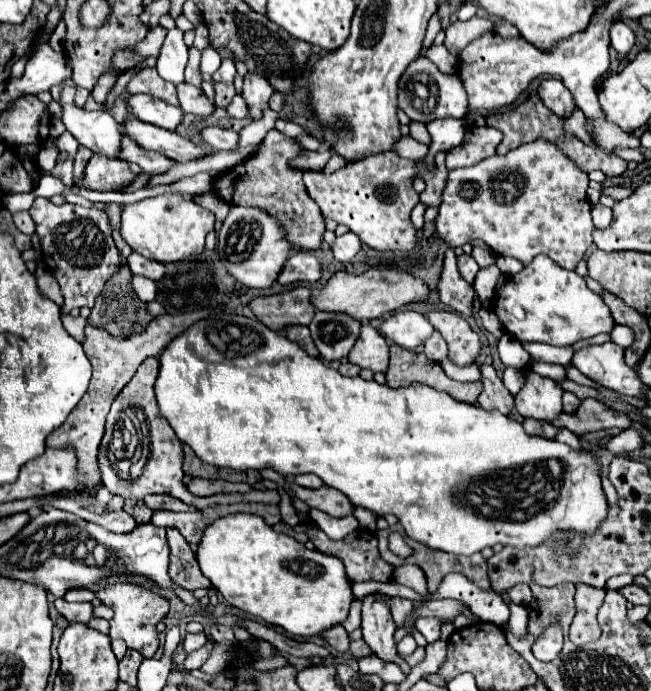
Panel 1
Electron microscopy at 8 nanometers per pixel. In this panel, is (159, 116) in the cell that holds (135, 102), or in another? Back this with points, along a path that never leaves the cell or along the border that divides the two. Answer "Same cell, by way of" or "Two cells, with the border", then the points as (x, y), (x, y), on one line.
Same cell, by way of (147, 111)

